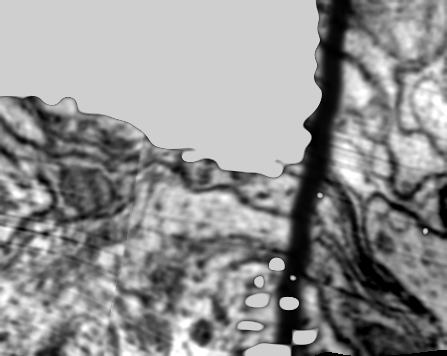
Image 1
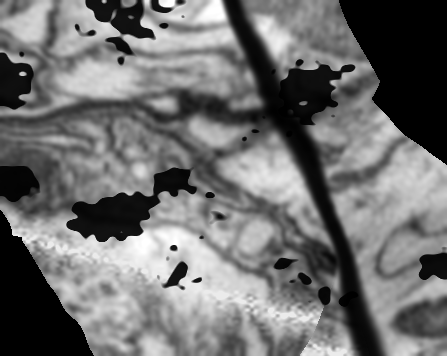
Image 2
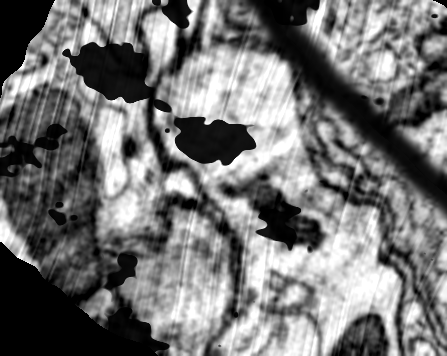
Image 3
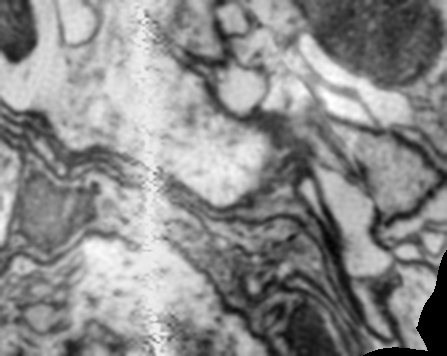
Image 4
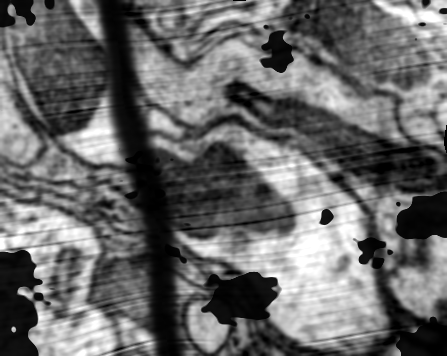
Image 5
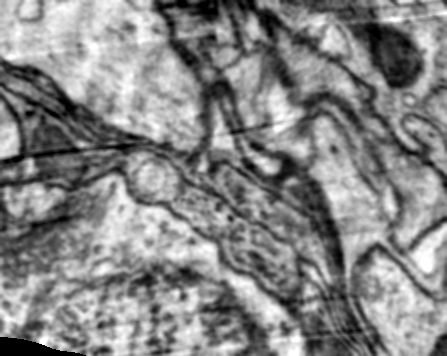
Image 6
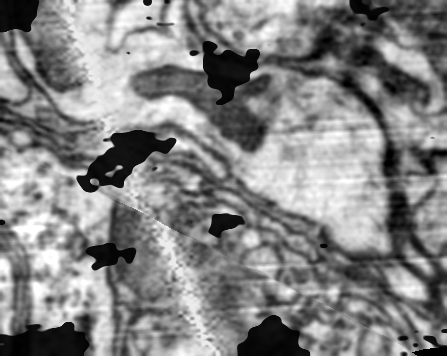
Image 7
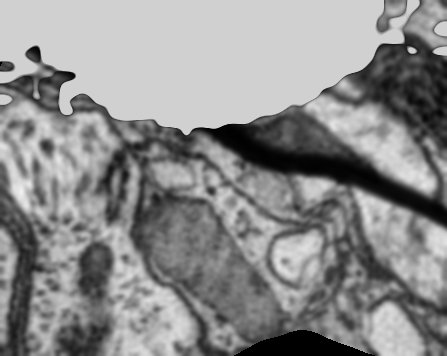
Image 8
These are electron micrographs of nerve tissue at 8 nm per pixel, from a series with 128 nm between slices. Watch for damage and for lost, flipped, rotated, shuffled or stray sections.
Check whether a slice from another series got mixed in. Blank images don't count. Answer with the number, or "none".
none

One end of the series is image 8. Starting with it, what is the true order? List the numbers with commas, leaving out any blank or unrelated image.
8, 5, 7, 3, 4, 2, 6, 1

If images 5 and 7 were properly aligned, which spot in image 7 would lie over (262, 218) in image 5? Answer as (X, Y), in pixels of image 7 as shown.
(305, 150)

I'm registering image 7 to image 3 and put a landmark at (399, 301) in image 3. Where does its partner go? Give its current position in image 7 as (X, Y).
(53, 108)

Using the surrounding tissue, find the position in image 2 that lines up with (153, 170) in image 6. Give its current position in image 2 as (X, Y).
(264, 230)

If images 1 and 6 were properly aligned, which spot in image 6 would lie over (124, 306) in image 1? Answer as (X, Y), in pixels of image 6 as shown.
(66, 295)

